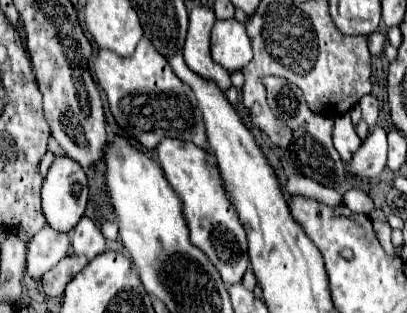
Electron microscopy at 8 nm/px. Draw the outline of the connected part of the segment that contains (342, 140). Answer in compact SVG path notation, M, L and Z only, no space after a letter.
M342 113L334 119L332 139L334 139L334 147L340 153L342 161L348 161L352 157L352 153L356 151L356 147L360 147L362 141L354 131L354 125L352 125L348 113Z

